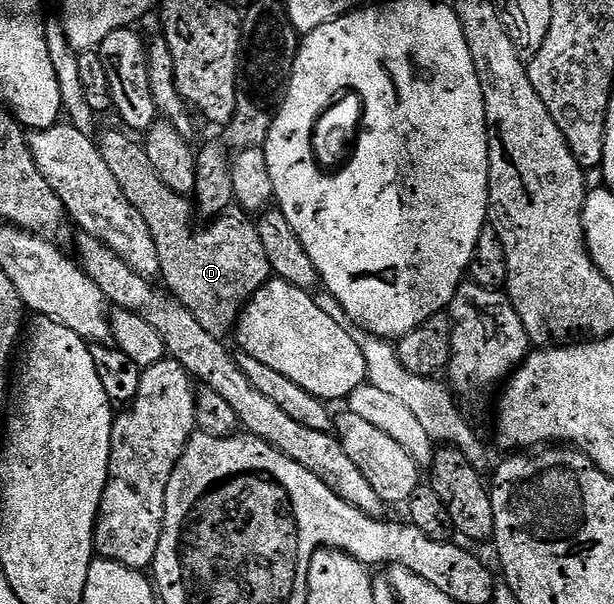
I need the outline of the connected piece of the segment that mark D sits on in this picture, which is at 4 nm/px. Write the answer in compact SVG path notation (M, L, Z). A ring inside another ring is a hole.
M104 131L98 135L98 146L102 153L102 161L110 165L110 173L114 173L114 181L126 193L126 201L142 213L142 221L146 221L146 229L150 229L150 237L154 239L154 249L158 251L160 262L159 278L164 279L163 286L179 301L183 307L194 313L194 321L206 329L206 333L215 339L223 340L224 335L231 336L240 318L245 303L259 287L264 286L272 275L270 265L266 261L266 249L262 249L262 239L258 237L255 222L239 206L229 205L223 212L195 231L192 228L194 207L185 196L174 193L158 173L154 173L154 165L150 165L150 157L146 157L143 142L131 139L131 134L120 131Z

